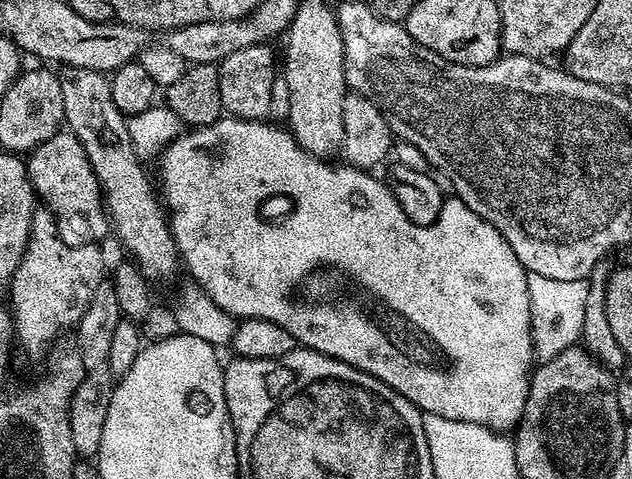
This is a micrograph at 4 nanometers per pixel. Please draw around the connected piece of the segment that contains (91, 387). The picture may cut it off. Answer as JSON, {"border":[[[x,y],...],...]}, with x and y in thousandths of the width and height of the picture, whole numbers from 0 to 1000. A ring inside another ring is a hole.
{"border":[[[163,589],[152,597],[139,630],[139,647],[120,681],[123,712],[120,724],[130,743],[136,787],[120,806],[111,841],[111,887],[114,889],[114,931],[119,946],[130,956],[153,954],[158,939],[158,914],[165,914],[165,873],[171,873],[171,848],[177,816],[177,787],[171,764],[171,722],[177,714],[177,689],[195,668],[190,639],[184,630],[184,605],[179,591]]]}

